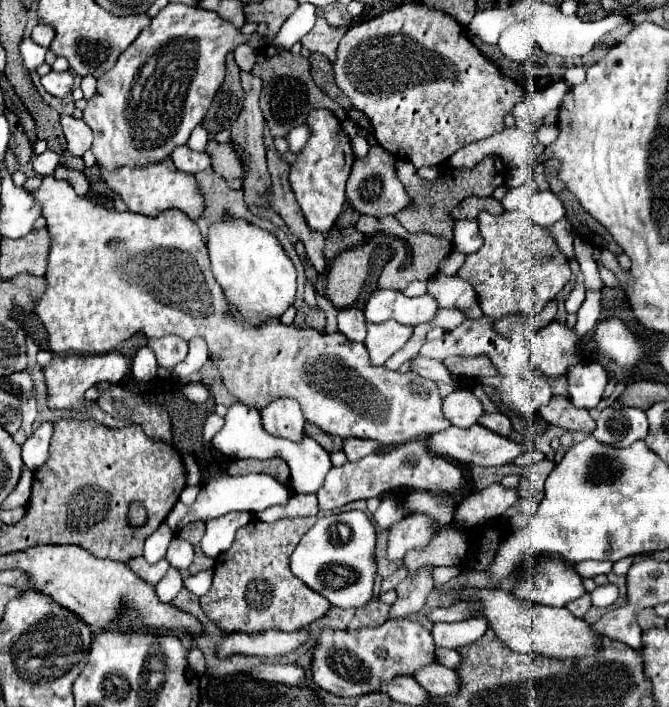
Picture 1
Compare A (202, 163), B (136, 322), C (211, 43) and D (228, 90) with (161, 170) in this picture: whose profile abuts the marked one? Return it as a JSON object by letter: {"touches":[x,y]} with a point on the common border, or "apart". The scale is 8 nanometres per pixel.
{"A":{"touches":[179,168]},"B":{"touches":[163,211]},"C":{"touches":[135,167]},"D":"apart"}

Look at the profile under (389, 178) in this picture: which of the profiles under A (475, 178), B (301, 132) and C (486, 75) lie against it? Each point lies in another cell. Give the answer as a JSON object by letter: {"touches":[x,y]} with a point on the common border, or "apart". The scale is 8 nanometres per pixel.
{"A":{"touches":[404,188]},"B":"apart","C":{"touches":[386,151]}}

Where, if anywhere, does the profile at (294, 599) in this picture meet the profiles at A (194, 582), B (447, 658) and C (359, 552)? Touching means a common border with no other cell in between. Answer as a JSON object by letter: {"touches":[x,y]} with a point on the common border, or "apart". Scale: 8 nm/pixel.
{"A":{"touches":[210,585]},"B":"apart","C":{"touches":[298,577]}}

